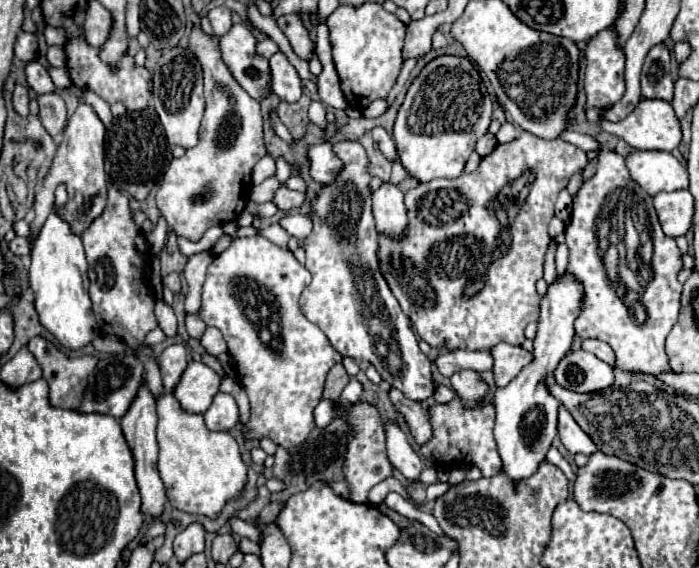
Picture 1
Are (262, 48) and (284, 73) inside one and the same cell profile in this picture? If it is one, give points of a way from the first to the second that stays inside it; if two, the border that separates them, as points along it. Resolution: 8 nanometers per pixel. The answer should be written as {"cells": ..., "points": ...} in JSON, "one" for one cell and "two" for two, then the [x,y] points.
{"cells":"two","points":[[269,60],[273,55],[275,55],[275,53],[278,53],[279,51]]}

